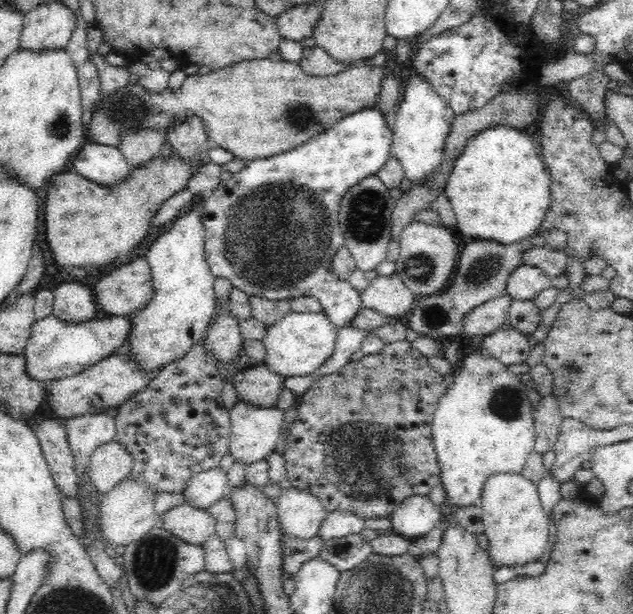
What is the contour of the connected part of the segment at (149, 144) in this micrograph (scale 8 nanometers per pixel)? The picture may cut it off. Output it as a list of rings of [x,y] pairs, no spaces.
[[[139,130],[127,133],[118,148],[132,168],[145,167],[145,163],[161,155],[161,149],[167,140],[164,131]]]

